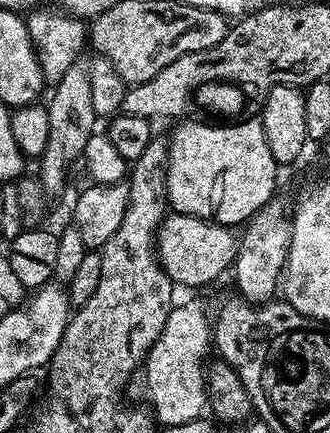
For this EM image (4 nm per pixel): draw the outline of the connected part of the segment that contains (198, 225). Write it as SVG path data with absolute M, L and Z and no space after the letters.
M169 213L157 230L157 258L178 288L201 287L204 283L215 282L225 270L228 272L234 266L239 239L233 234L230 228L222 227L220 223Z

